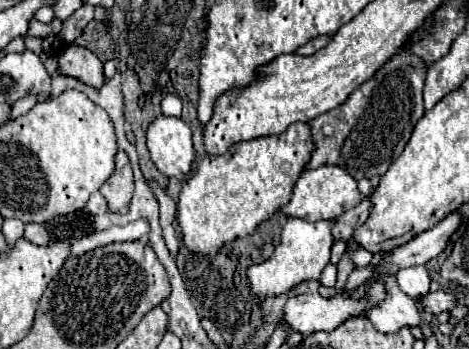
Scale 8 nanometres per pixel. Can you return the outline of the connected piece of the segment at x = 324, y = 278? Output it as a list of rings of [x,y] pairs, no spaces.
[[[328,263],[327,267],[323,270],[319,282],[325,287],[333,287],[337,278],[337,265]]]

